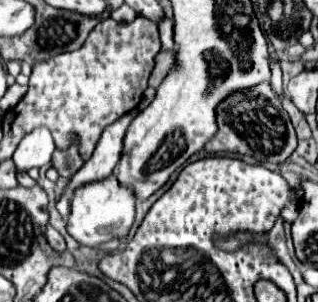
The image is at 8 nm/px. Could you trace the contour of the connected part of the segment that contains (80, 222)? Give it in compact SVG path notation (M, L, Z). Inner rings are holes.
M116 175L86 183L74 189L68 215L68 233L86 247L98 247L110 239L124 239L136 217L136 195L132 187L122 185Z

